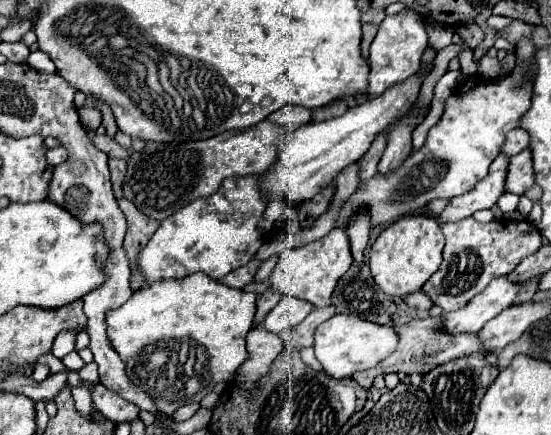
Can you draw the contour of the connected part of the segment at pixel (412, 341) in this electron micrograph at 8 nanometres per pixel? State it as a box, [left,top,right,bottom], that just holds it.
[351,318,487,390]

